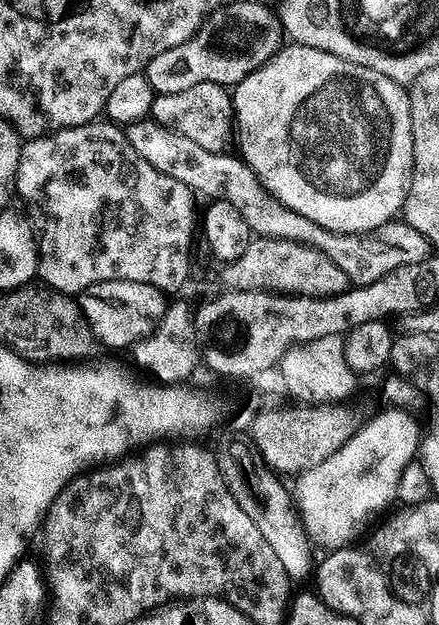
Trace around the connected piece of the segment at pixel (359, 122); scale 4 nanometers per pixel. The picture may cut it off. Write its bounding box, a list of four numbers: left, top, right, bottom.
[233,42,413,234]

